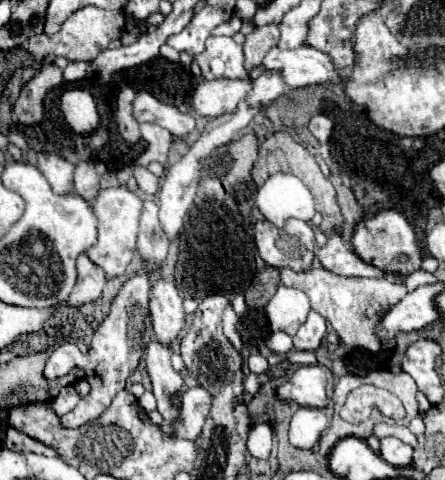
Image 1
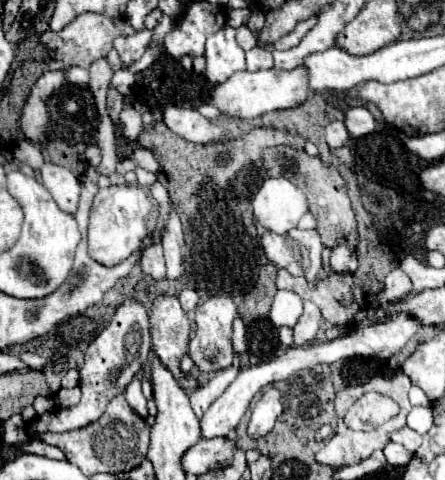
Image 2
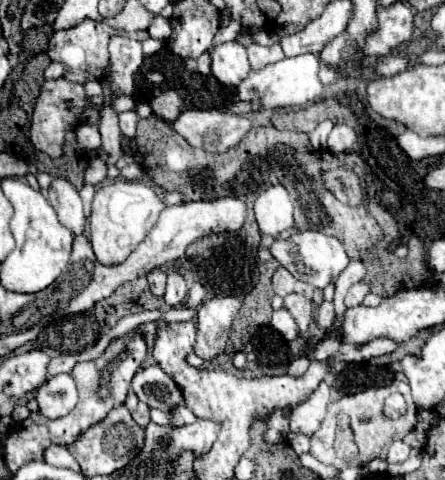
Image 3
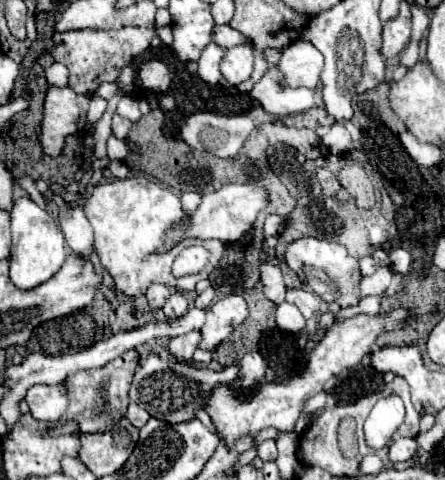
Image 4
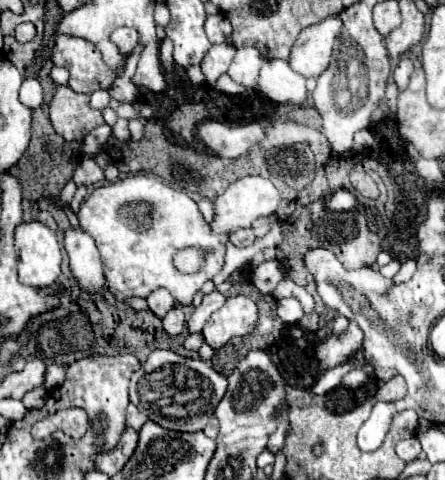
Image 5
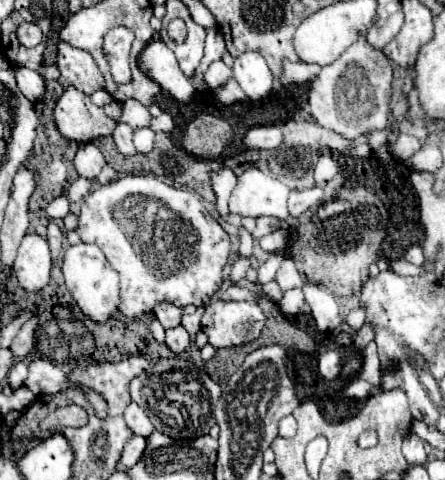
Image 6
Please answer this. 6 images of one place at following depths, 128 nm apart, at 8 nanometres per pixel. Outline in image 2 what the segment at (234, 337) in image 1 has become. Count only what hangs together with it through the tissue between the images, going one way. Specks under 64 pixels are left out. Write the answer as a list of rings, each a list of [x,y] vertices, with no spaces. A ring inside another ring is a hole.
[[[234,354],[234,364],[232,364],[230,370],[218,372],[214,378],[208,380],[208,384],[202,384],[202,386],[198,386],[196,390],[192,390],[188,394],[192,410],[194,410],[194,414],[198,418],[204,416],[204,412],[212,406],[212,400],[220,398],[222,392],[228,388],[228,384],[232,384],[232,380],[238,376],[238,372],[240,372],[240,360],[242,360],[242,356]]]

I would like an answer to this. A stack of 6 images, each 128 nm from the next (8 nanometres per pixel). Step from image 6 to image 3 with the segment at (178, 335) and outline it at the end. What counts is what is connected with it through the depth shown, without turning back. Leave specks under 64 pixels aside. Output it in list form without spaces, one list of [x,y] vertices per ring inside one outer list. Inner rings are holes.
[[[168,268],[168,284],[166,284],[164,300],[170,306],[176,306],[176,304],[182,304],[186,300],[186,294],[188,294],[188,288],[186,288],[186,280],[180,274],[180,270],[178,268]]]

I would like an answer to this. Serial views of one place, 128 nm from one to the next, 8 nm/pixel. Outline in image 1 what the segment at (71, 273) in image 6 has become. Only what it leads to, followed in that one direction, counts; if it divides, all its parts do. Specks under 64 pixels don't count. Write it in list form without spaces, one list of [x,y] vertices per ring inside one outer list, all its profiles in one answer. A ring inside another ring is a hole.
[[[38,152],[38,168],[46,176],[46,180],[50,182],[50,186],[56,194],[64,194],[74,188],[74,182],[72,182],[74,164],[68,162],[66,158],[62,158],[60,154]]]

